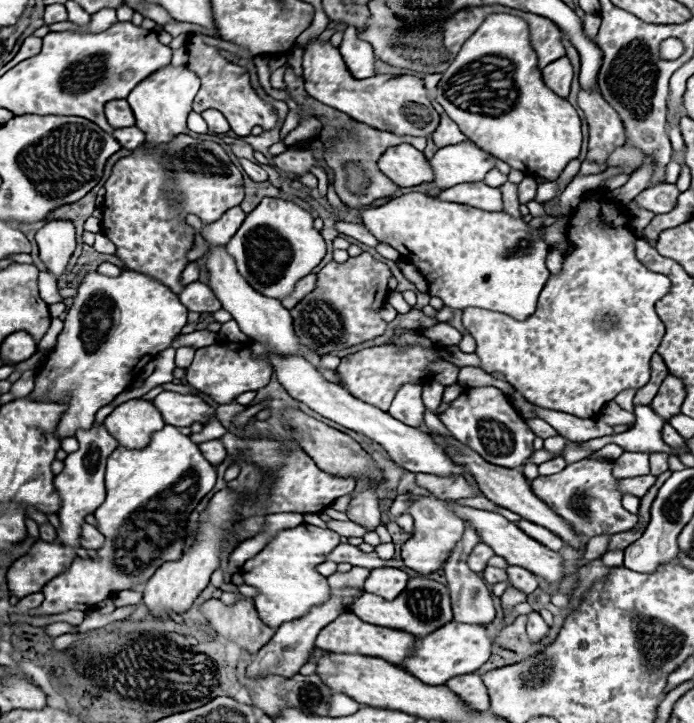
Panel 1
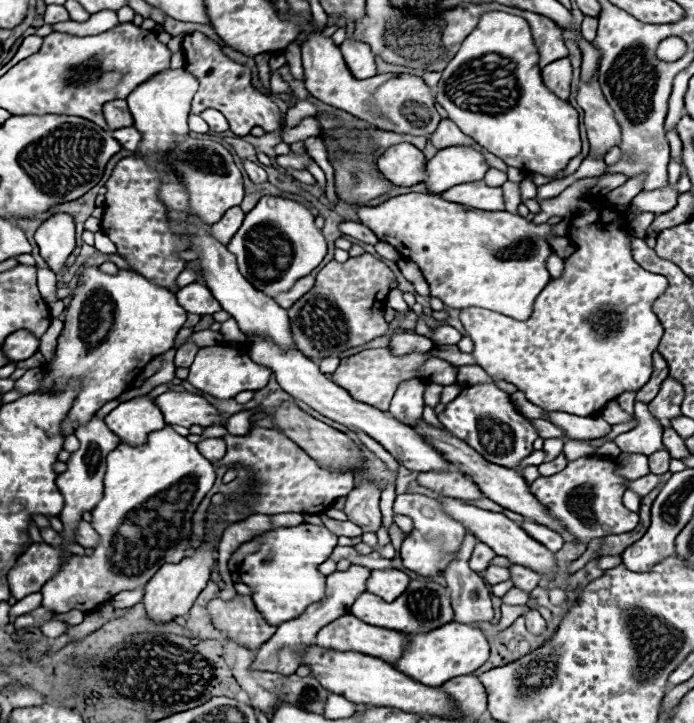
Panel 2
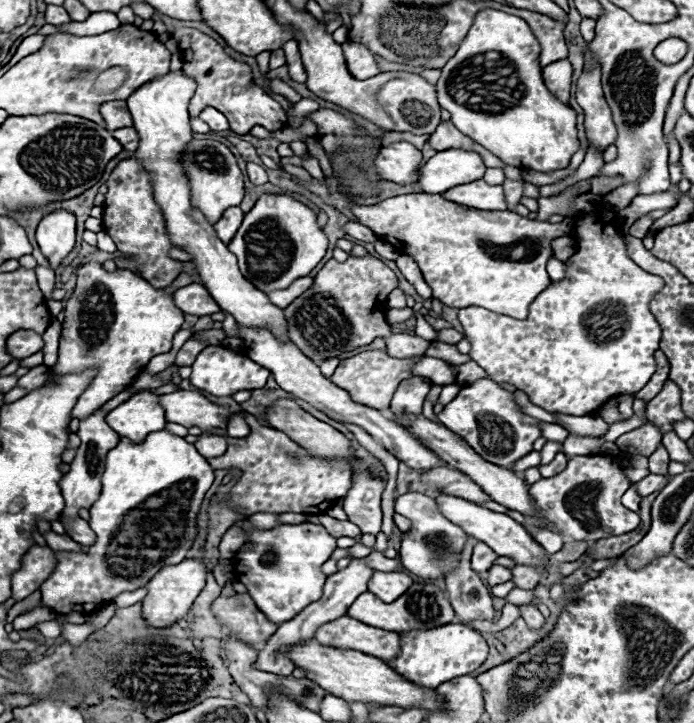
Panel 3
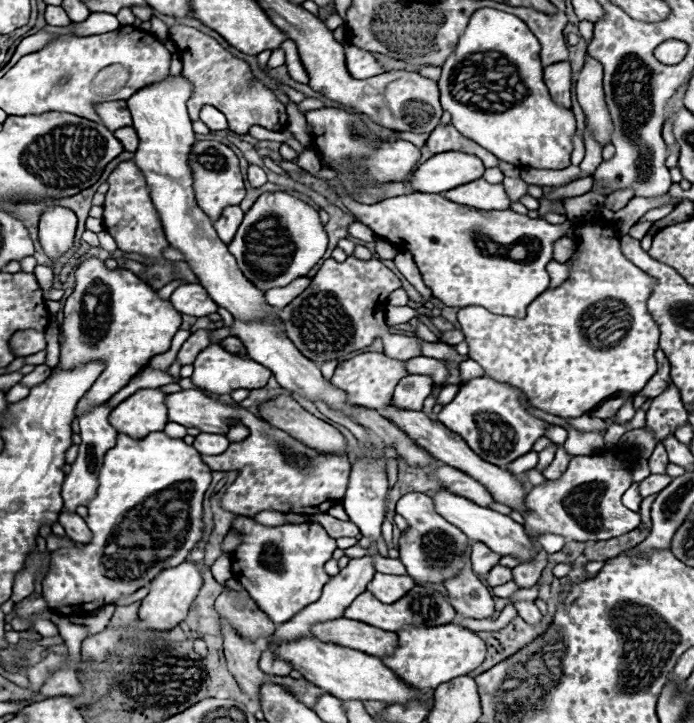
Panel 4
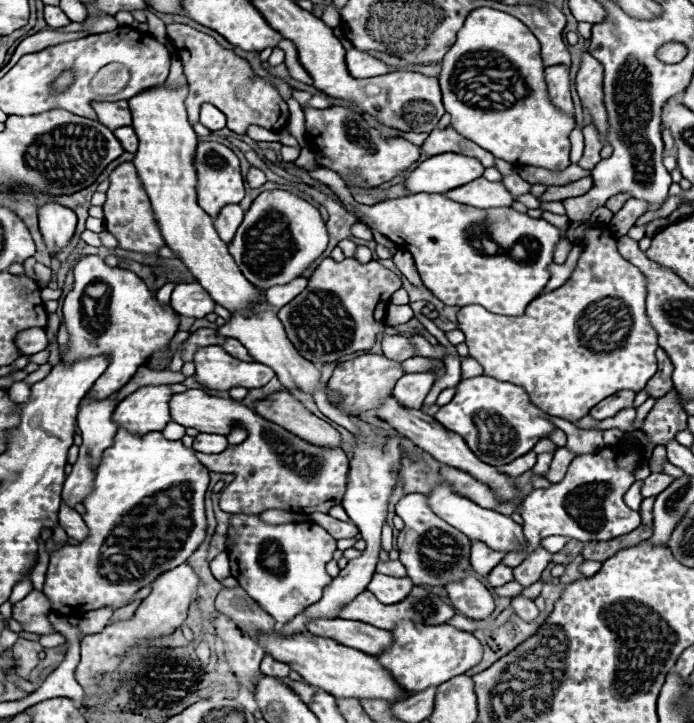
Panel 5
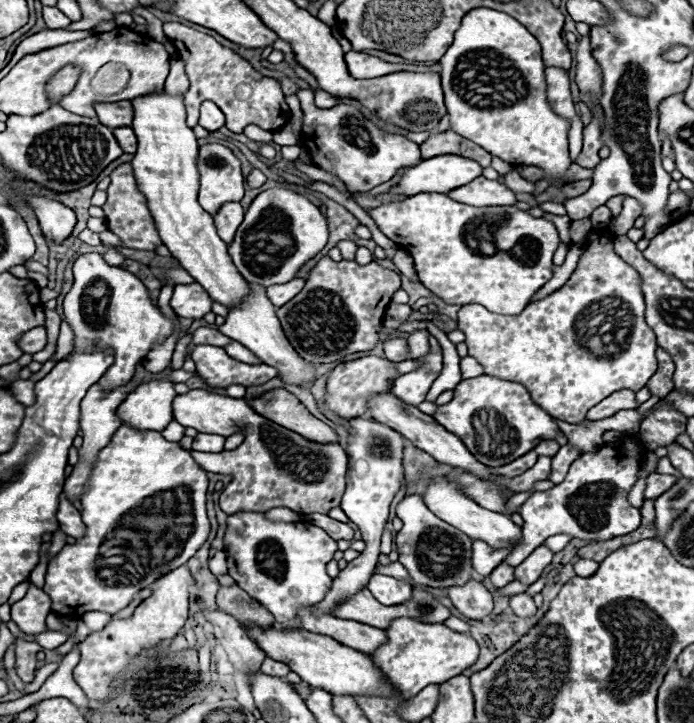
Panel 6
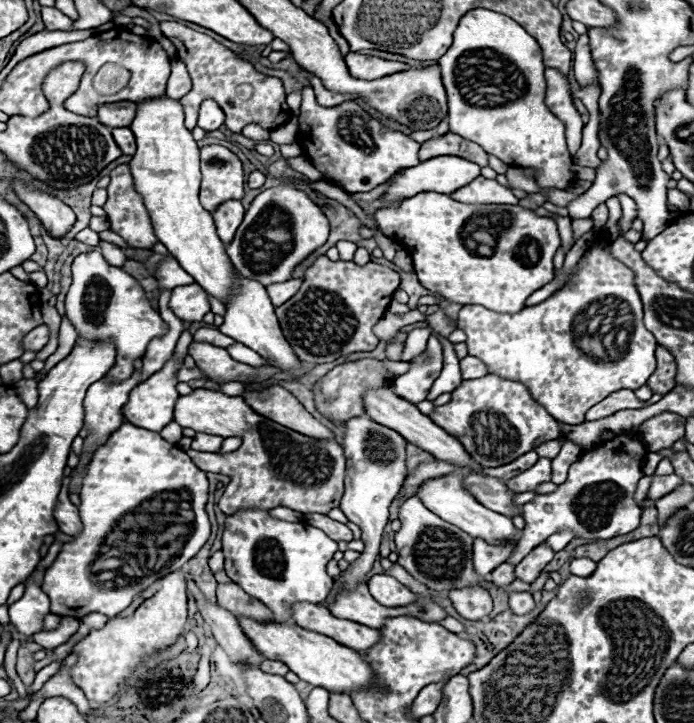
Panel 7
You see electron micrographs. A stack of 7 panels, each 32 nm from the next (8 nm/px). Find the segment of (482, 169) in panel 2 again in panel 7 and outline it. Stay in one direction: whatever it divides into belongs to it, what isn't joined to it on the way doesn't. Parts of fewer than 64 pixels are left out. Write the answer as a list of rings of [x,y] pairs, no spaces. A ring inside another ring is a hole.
[[[436,156],[430,160],[420,162],[418,166],[406,168],[400,174],[394,176],[394,182],[390,184],[390,188],[384,192],[384,196],[390,202],[398,202],[410,196],[416,196],[418,192],[442,192],[442,194],[452,194],[454,190],[470,184],[474,178],[480,176],[480,166],[476,162],[470,162],[466,158],[460,156]]]

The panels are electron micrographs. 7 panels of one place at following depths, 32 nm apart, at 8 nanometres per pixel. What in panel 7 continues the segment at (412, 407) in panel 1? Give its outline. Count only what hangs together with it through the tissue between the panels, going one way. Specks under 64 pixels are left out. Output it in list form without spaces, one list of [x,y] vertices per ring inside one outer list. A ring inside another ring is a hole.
[[[430,336],[426,352],[410,360],[412,368],[406,374],[394,378],[394,384],[392,384],[394,394],[412,404],[426,400],[428,390],[432,388],[434,380],[440,376],[442,360],[444,358],[442,358],[440,340],[436,336]]]

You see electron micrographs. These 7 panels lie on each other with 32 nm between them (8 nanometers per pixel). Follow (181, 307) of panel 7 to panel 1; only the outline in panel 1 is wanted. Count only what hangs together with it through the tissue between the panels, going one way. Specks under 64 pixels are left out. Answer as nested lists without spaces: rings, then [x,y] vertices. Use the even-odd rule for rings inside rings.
[[[190,282],[184,286],[180,294],[180,302],[190,310],[190,312],[216,312],[222,308],[220,300],[214,296],[210,286],[202,282]]]

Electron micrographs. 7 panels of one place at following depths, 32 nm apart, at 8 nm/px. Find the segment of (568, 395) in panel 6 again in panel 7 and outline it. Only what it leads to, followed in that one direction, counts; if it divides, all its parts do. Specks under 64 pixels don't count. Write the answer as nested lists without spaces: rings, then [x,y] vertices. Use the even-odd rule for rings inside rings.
[[[594,240],[578,264],[572,280],[536,306],[526,306],[518,314],[498,314],[484,306],[462,306],[458,328],[466,332],[468,354],[480,358],[488,374],[522,382],[532,398],[560,422],[582,424],[584,414],[606,396],[618,390],[638,390],[656,370],[656,338],[644,326],[642,300],[634,282],[634,272],[612,258],[608,240]]]

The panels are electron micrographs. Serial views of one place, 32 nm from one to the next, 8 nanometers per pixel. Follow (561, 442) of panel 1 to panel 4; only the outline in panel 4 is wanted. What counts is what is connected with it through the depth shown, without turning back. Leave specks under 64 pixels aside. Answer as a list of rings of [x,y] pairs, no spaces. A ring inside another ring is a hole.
[[[550,444],[540,452],[540,460],[538,460],[538,470],[544,470],[544,466],[548,466],[548,462],[552,462],[554,454],[558,450],[558,444]]]

